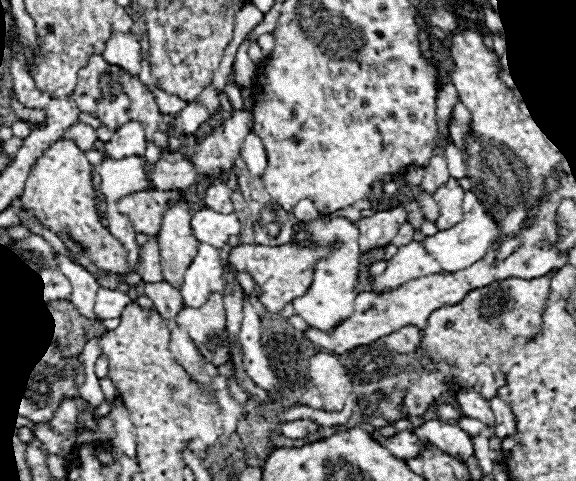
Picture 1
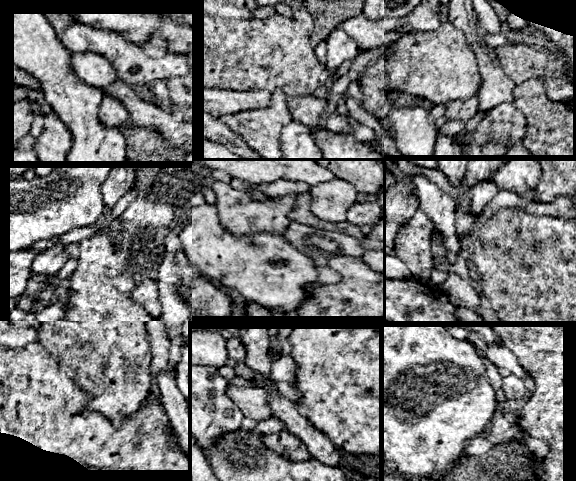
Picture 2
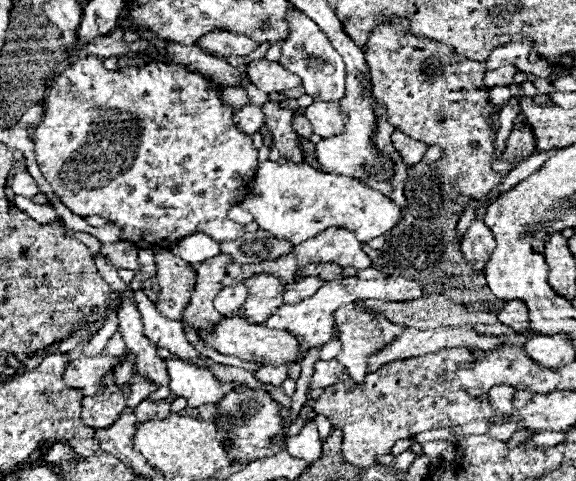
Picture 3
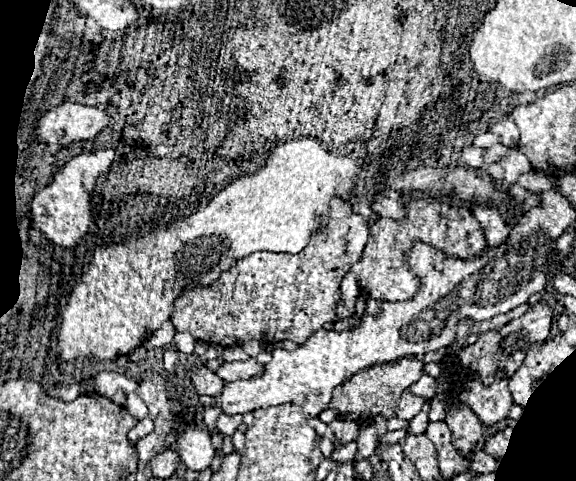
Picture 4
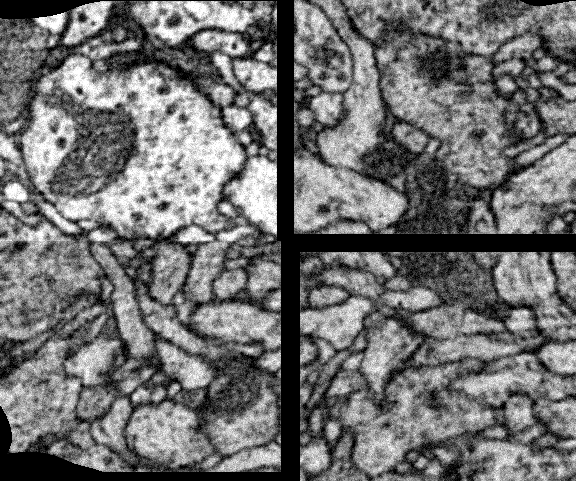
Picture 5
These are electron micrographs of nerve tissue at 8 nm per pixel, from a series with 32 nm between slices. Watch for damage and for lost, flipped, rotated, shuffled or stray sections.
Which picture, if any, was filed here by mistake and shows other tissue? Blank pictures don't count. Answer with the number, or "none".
4

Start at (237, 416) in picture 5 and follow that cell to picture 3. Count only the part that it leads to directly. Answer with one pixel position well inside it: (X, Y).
(253, 418)

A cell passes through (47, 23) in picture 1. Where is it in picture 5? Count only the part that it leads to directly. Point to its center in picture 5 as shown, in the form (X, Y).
(11, 413)

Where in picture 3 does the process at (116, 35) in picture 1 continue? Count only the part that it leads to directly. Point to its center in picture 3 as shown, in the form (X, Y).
(84, 373)

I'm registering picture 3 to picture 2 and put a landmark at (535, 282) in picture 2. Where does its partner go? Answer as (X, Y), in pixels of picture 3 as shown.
(49, 290)

